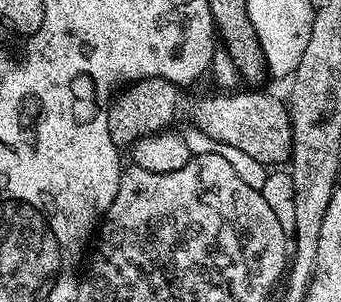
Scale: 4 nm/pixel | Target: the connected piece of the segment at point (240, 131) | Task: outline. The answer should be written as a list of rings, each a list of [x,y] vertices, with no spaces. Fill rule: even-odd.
[[[232,90],[227,94],[220,94],[224,96],[208,96],[205,100],[200,100],[196,104],[196,109],[192,112],[192,124],[194,128],[200,131],[202,134],[208,135],[210,138],[216,140],[220,144],[226,146],[232,146],[236,150],[242,150],[243,154],[249,155],[254,158],[255,161],[265,164],[267,166],[284,166],[289,163],[291,158],[292,138],[291,138],[291,122],[290,109],[283,99],[280,100],[276,96],[271,96],[268,92],[240,92],[241,90]]]

